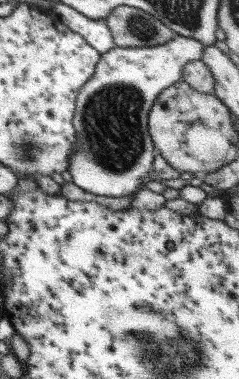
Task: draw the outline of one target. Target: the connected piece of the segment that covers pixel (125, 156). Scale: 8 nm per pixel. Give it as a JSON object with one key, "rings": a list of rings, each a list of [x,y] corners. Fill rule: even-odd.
{"rings":[[[176,35],[170,42],[160,46],[124,48],[115,46],[101,53],[95,73],[79,90],[72,128],[76,130],[77,142],[69,158],[72,183],[98,196],[121,197],[134,195],[142,188],[142,178],[149,176],[156,155],[154,143],[148,133],[149,112],[158,95],[182,79],[184,66],[193,60],[201,60],[207,46],[195,38]]]}

